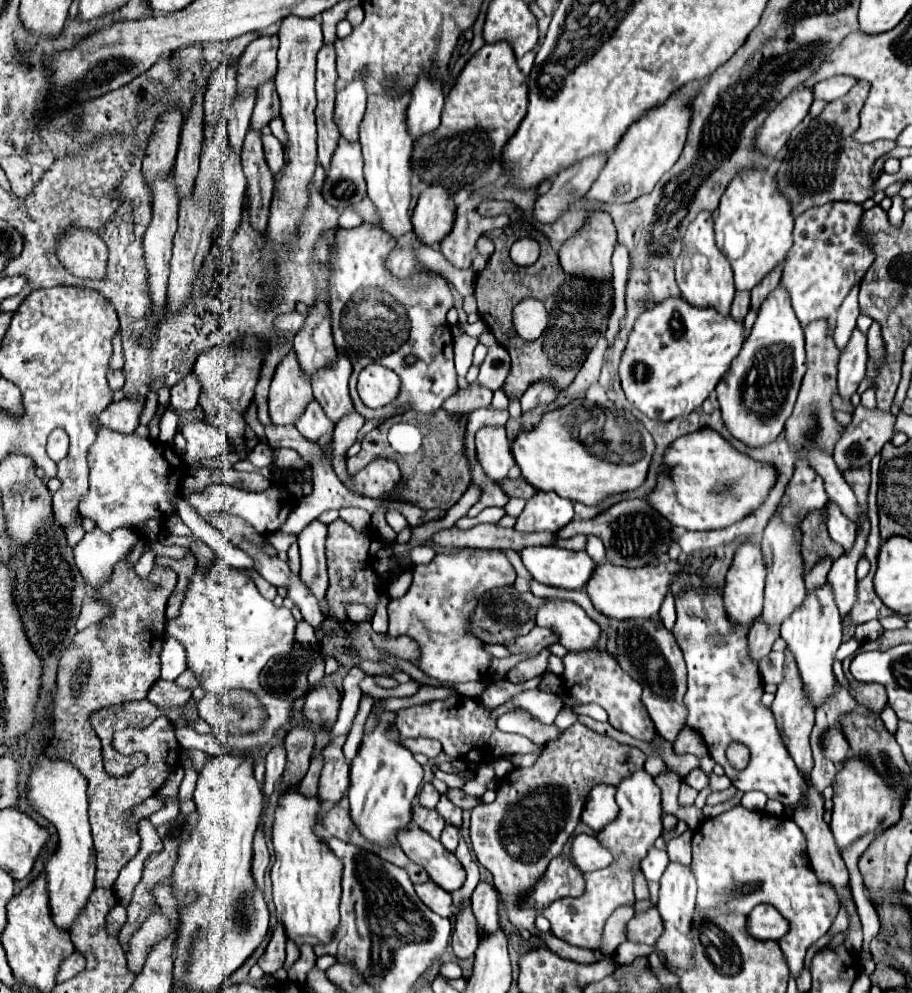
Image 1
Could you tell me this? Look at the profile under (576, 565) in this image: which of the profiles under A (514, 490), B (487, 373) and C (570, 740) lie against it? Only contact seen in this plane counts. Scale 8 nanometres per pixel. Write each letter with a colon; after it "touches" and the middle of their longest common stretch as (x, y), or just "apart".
A: apart
B: apart
C: apart

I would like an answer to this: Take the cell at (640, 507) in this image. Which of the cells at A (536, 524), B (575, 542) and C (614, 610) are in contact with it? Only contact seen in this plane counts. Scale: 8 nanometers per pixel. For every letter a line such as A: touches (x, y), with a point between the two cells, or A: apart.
A: touches (564, 525)
B: touches (572, 536)
C: touches (626, 566)

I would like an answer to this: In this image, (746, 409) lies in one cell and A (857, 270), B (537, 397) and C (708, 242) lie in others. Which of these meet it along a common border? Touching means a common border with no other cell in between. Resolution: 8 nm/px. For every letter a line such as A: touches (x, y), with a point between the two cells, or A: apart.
A: touches (792, 305)
B: apart
C: apart

